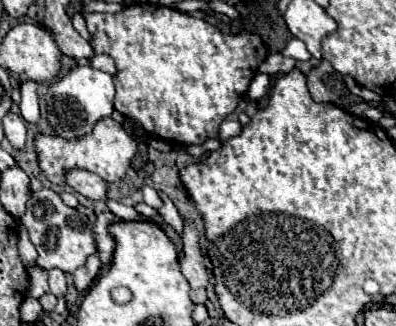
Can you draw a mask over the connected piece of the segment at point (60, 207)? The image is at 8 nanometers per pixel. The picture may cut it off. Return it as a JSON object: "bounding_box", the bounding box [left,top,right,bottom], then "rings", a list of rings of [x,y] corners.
{"bounding_box":[19,188,97,274],"rings":[[[45,188],[45,190],[33,192],[27,202],[27,212],[19,218],[19,224],[27,228],[29,238],[39,252],[37,266],[45,270],[59,268],[63,272],[73,274],[81,264],[85,264],[89,254],[97,252],[97,244],[95,244],[91,226],[85,224],[85,220],[79,216],[75,208],[65,206],[59,194],[55,194],[53,190]]]}

